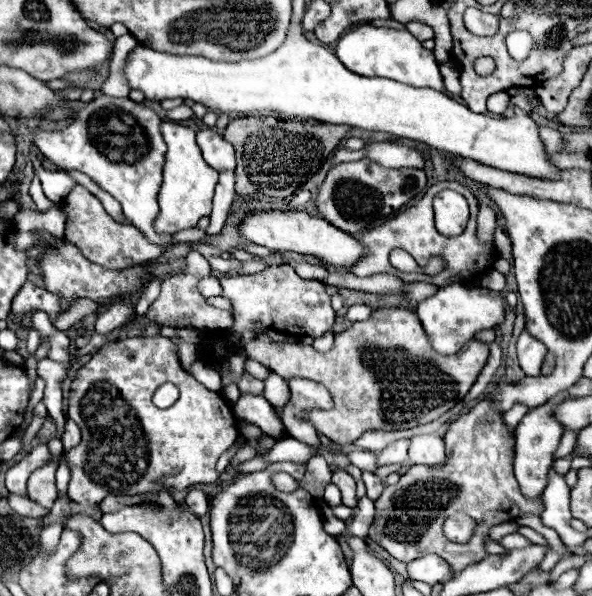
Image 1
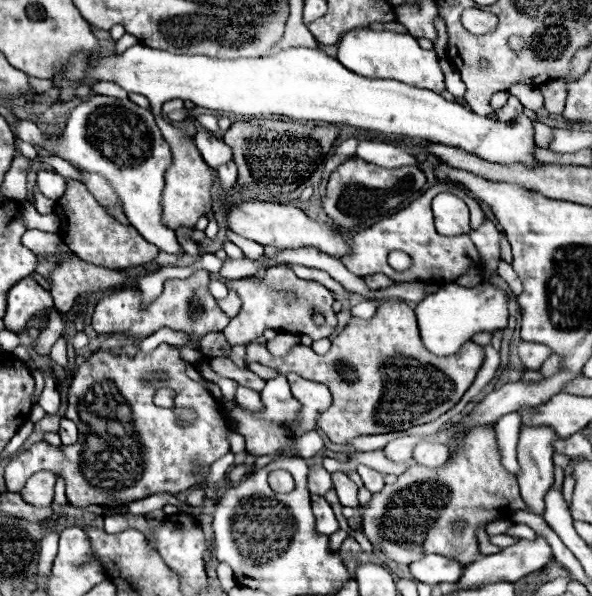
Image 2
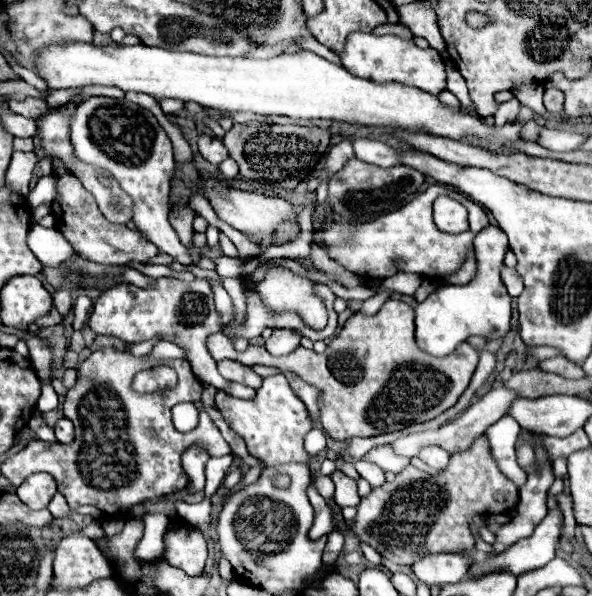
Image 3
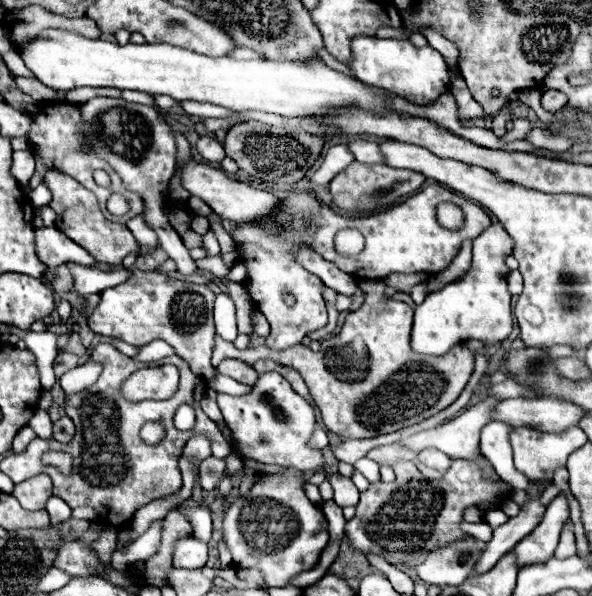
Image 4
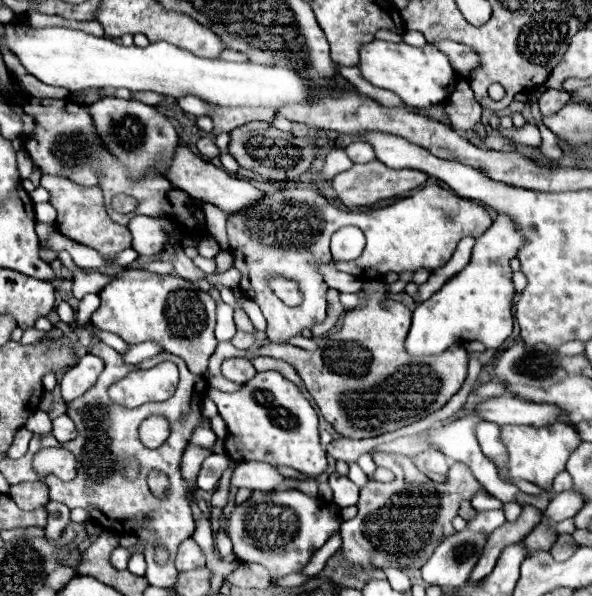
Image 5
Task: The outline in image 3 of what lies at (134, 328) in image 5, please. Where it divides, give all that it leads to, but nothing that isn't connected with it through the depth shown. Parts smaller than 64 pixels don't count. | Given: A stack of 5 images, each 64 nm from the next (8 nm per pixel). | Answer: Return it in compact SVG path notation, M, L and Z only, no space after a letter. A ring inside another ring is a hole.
M151 278L150 294L147 289L133 284L116 284L114 288L106 290L92 306L88 326L96 334L116 336L124 342L144 342L154 336L164 336L182 348L188 350L188 362L192 364L192 372L206 384L216 386L218 390L226 390L230 382L218 374L214 368L214 360L206 350L206 338L214 332L220 332L222 322L220 314L214 308L214 296L208 280L196 278L192 282L182 282L176 278ZM190 296L190 300L186 300Z

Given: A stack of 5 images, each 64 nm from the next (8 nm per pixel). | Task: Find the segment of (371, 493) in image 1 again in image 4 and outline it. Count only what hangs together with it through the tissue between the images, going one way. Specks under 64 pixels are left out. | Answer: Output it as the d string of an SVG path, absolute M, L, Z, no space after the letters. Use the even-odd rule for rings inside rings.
M362 458L362 460L358 460L356 464L354 464L354 468L358 470L358 472L362 472L366 478L368 478L368 482L380 482L380 466L374 462L374 460L370 460L370 458Z

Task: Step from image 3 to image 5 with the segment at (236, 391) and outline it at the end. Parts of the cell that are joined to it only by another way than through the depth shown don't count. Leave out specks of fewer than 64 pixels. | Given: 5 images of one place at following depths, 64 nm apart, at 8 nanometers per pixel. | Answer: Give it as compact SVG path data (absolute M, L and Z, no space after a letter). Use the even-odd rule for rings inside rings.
M214 376L214 378L210 378L210 386L216 388L216 390L222 390L222 392L236 392L236 390L242 388L240 384L234 384L234 382L230 382L228 378L224 378L224 376Z

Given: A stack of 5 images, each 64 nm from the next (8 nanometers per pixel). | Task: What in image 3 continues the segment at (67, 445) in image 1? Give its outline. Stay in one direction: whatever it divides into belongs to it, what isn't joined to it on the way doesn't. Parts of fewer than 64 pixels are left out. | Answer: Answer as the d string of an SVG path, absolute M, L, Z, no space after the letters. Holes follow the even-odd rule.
M68 418L58 420L58 422L56 422L56 426L54 426L54 432L56 432L58 442L70 444L70 442L74 440L74 424L72 424Z

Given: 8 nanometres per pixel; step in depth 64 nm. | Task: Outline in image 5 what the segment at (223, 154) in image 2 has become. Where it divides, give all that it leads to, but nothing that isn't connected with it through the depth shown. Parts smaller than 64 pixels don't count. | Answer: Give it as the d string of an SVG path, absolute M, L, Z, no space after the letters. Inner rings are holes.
M200 138L198 140L198 150L200 150L200 154L202 156L208 156L208 158L218 158L222 152L220 152L220 148L214 144L214 140L210 140L210 138Z

